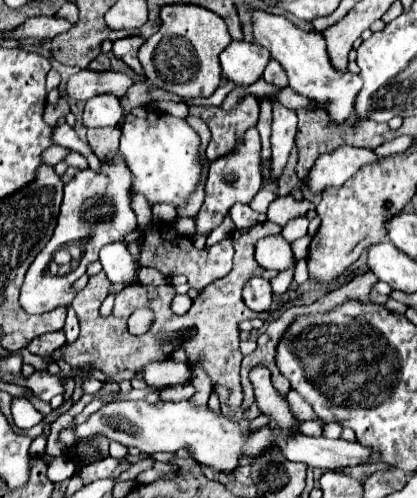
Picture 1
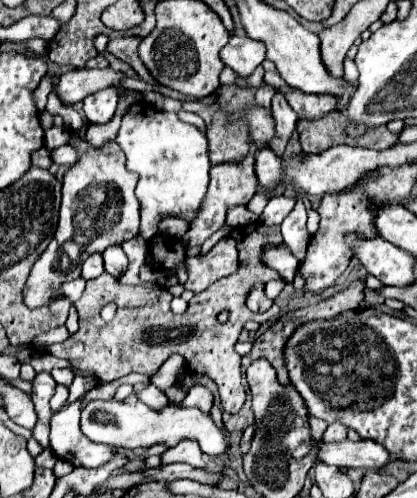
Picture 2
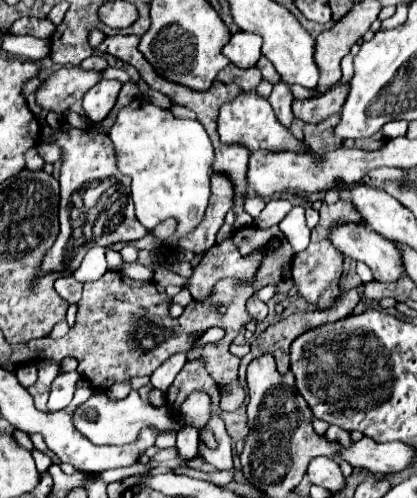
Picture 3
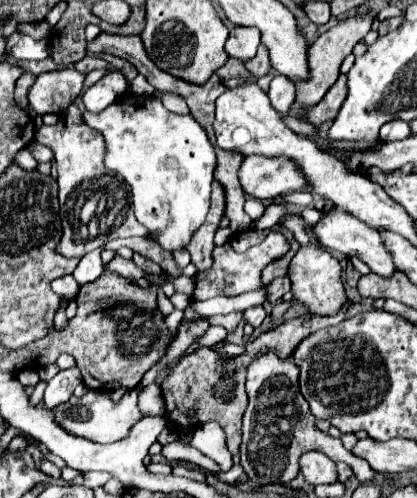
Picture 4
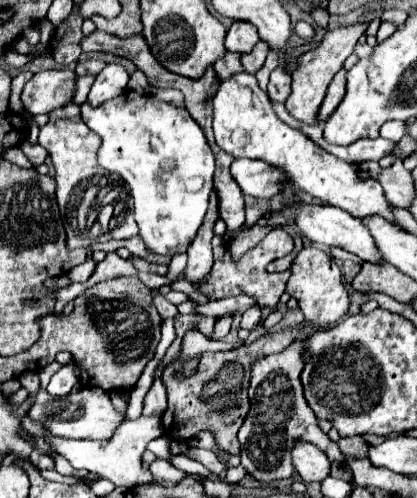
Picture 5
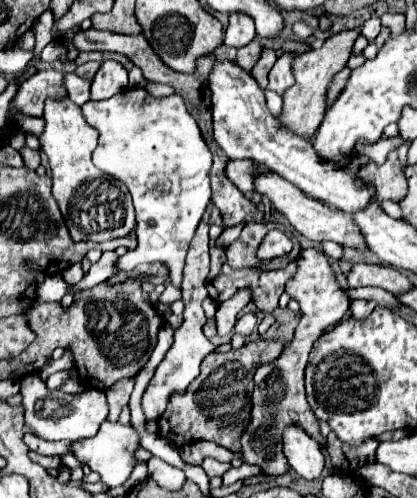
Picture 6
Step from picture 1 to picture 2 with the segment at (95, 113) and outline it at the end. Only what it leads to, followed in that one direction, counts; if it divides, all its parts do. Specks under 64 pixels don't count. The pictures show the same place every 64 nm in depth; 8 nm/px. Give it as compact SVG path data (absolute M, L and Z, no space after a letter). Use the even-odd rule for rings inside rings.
M104 88L100 92L94 92L92 96L84 98L84 114L90 124L104 124L108 122L118 104L118 88Z

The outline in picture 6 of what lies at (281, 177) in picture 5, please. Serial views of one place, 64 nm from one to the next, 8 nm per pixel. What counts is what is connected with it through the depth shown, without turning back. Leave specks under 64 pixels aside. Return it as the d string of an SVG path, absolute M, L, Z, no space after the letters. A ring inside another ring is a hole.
M230 160L228 166L226 166L226 176L228 180L242 192L242 194L248 194L248 192L254 192L254 186L252 186L252 176L254 176L256 168L252 166L252 160Z

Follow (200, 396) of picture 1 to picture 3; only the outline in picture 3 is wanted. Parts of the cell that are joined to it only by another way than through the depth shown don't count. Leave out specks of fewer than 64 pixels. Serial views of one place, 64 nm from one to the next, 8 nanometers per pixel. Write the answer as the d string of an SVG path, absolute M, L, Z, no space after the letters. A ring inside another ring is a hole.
M195 390L188 396L180 408L185 418L186 425L202 428L211 417L210 397L201 390Z

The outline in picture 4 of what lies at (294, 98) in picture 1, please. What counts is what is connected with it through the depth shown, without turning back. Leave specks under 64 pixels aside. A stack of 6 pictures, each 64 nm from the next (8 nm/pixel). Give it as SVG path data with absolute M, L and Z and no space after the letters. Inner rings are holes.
M340 74L338 80L334 82L334 86L328 90L328 94L314 108L310 108L306 120L316 126L330 122L332 116L338 114L344 98L346 98L346 74Z

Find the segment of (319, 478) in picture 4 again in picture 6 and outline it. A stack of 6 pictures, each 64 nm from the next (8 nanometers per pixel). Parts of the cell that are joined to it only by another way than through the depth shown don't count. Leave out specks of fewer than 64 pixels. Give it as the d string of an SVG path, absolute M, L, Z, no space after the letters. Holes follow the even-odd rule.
M290 424L284 428L282 436L282 452L288 460L288 464L306 480L314 480L320 476L324 468L324 454L320 450L320 444L312 440L304 432L304 428Z

